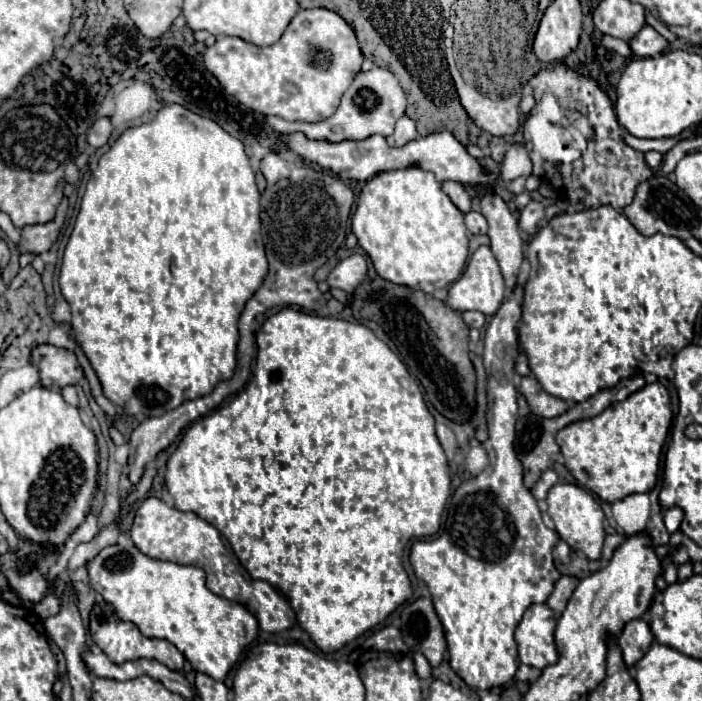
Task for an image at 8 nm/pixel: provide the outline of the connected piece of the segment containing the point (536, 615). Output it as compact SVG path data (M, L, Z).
M531 605L521 623L515 629L515 641L519 645L519 659L529 667L543 669L557 663L557 647L553 639L557 619L553 611L545 605Z

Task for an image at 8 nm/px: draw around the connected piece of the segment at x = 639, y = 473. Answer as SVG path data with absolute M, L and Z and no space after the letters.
M651 383L625 401L609 405L601 415L563 427L556 435L556 442L575 481L601 501L615 503L633 493L649 493L655 487L659 457L671 419L667 389L661 383Z

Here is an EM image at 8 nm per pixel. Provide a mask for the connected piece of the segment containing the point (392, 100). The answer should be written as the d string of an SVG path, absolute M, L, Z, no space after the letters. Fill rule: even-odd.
M373 67L371 71L361 71L353 83L349 85L349 89L343 93L341 97L341 105L339 109L329 117L329 119L323 119L319 123L291 123L291 121L285 121L281 117L267 117L267 123L281 135L285 133L305 133L307 139L323 139L323 141L329 141L329 143L341 143L341 141L361 141L361 139L367 139L375 133L383 135L383 137L389 137L391 131L395 129L395 123L397 119L405 113L405 107L407 107L407 99L405 99L405 93L399 85L399 81L391 75L391 71L387 69L381 69L381 67ZM361 87L365 87L365 101L367 105L373 105L373 107L367 107L365 111L361 111L355 103L353 103L353 97L359 95ZM371 99L371 101L369 101Z

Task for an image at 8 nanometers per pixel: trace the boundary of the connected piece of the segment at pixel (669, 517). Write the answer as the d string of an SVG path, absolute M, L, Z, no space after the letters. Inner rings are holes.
M667 507L665 509L665 527L669 533L675 533L683 521L681 507Z

